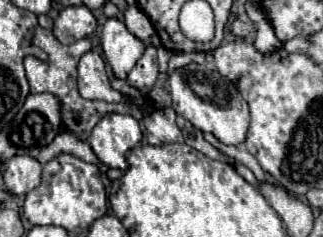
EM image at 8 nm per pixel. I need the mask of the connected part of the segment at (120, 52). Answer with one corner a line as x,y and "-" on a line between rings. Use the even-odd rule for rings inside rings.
117,17
107,19
107,23
103,25
101,47
115,77
119,79
125,79
129,75
129,71
135,67
137,59
145,51
145,43
139,37
135,37
127,29
127,25

